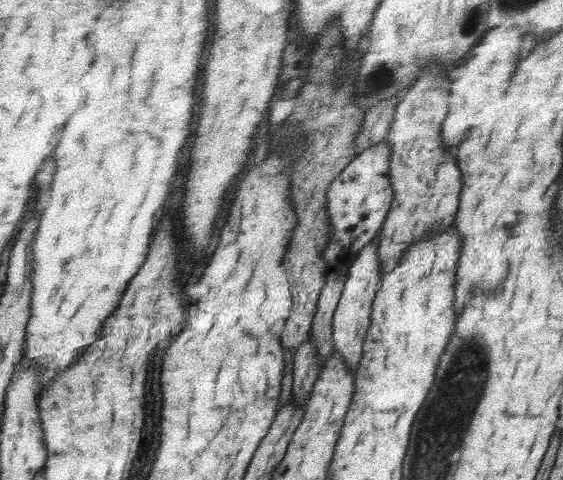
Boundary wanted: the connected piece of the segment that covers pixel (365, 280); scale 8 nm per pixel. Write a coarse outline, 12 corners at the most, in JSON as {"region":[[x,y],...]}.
{"region":[[379,235],[347,271],[332,318],[351,372],[363,357],[381,282]]}

